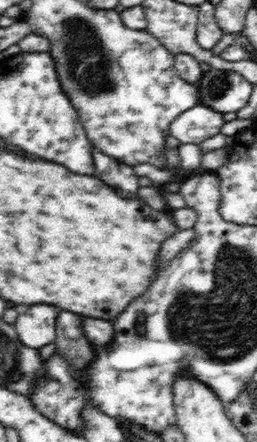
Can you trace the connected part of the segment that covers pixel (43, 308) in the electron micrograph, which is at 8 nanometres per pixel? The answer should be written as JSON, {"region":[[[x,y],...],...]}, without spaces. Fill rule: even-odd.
{"region":[[[50,304],[30,306],[16,320],[19,342],[32,349],[40,349],[54,343],[57,335],[56,318],[58,312]]]}

